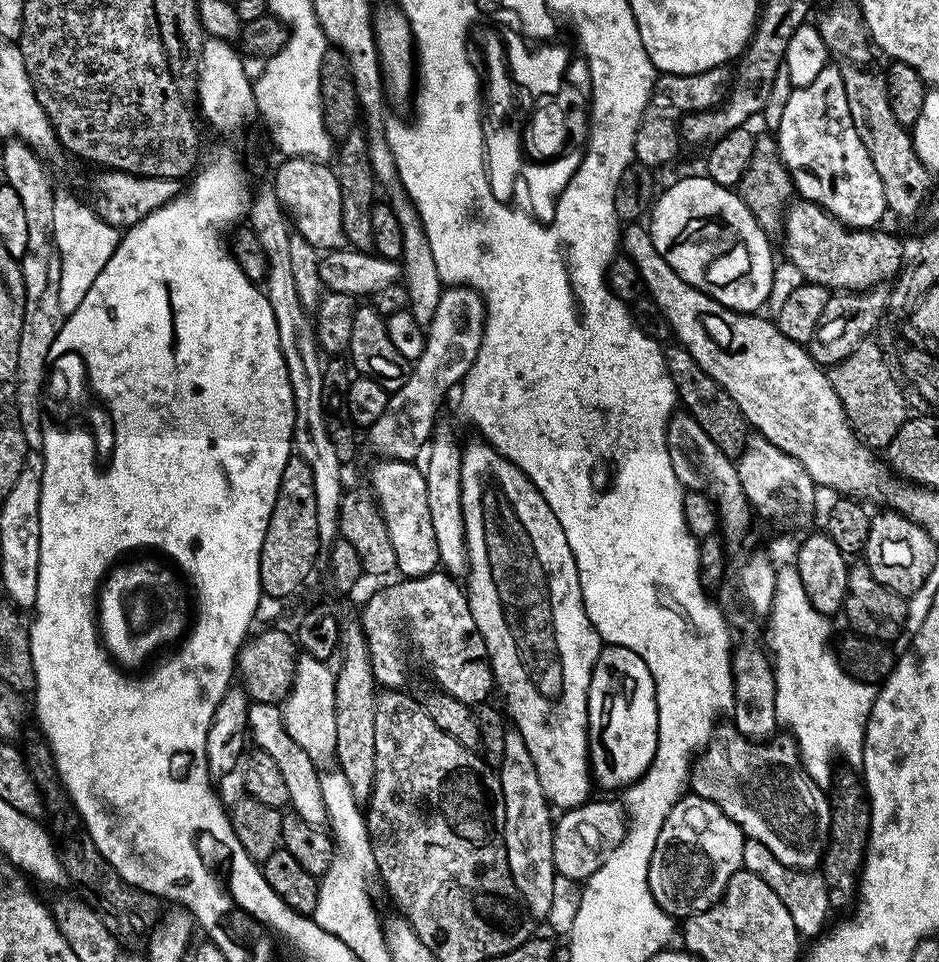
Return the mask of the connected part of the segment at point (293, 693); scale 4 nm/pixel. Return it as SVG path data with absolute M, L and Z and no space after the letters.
M301 655L292 689L282 701L284 728L317 766L323 765L323 760L331 761L336 754L336 673L327 667L323 660Z

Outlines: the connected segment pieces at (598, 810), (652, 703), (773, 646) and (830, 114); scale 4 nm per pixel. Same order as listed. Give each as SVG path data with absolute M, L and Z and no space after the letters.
M589 799L587 802L579 804L577 808L570 808L559 813L552 830L552 841L554 842L553 858L554 866L561 877L568 880L577 880L583 882L588 877L594 875L598 866L610 858L610 854L622 842L624 830L626 827L626 813L619 803L612 800Z
M617 644L601 647L594 662L588 691L588 762L592 779L604 788L623 790L647 772L658 746L658 706L654 694L654 678L646 670L646 662Z
M794 566L788 568L781 567L776 573L776 593L774 594L774 602L772 603L772 612L768 615L766 621L766 632L768 628L768 644L766 643L767 651L770 653L773 669L776 673L776 719L781 725L788 724L791 739L794 741L797 748L800 749L800 762L804 765L804 769L810 774L810 778L814 778L814 782L819 788L825 790L831 789L834 783L834 767L832 763L841 756L844 760L849 760L850 763L859 765L864 759L864 726L868 723L868 715L872 709L872 703L876 700L877 689L871 688L871 683L865 682L863 679L850 675L844 669L843 663L834 651L832 636L832 623L829 617L823 616L814 608L810 602L810 598L806 598L806 586L802 586L802 578L798 574L798 570Z
M835 66L824 68L822 74L810 82L810 86L793 88L786 102L786 110L782 110L778 139L782 162L788 167L795 191L803 199L813 200L853 230L872 230L879 225L876 223L886 216L882 178L878 176L874 162L851 121L842 75Z

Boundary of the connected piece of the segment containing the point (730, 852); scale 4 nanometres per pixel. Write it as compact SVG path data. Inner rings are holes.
M695 794L685 795L670 810L650 858L648 885L656 905L672 916L687 918L715 904L730 878L743 869L745 839L742 829L714 802Z

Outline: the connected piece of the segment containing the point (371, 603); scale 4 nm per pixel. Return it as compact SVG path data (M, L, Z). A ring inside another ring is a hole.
M443 570L434 571L428 576L400 578L397 579L397 581L397 584L388 584L385 586L385 588L378 589L377 592L365 602L364 609L361 610L360 616L358 615L358 623L360 629L362 630L362 634L366 638L366 650L370 654L370 666L372 667L372 673L374 674L377 685L379 685L379 687L384 690L400 690L405 687L404 679L406 679L408 676L408 656L406 653L404 653L404 631L408 631L409 634L412 635L413 646L420 648L421 658L424 659L426 663L428 663L428 668L430 671L432 671L433 678L436 679L438 683L440 683L437 684L439 691L450 694L454 698L461 700L462 703L469 706L479 706L485 703L485 701L489 699L488 695L490 695L491 692L494 692L492 663L488 657L488 646L482 638L482 634L478 630L478 622L474 622L474 614L468 605L468 597L466 595L465 589L461 587L461 585L459 588L459 586L456 585L459 583L457 583L453 577L449 576L448 573Z

